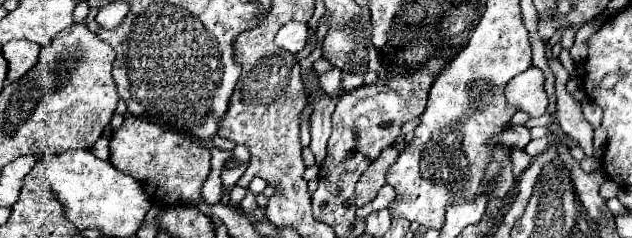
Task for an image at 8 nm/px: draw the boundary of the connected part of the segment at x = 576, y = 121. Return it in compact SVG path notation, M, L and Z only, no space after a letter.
M546 49L546 59L548 59L548 67L554 73L556 79L556 97L558 97L558 111L556 111L556 121L560 123L562 131L576 139L578 145L582 147L582 151L588 157L594 157L594 147L592 147L592 127L588 125L588 121L582 115L582 105L580 101L576 101L568 91L566 91L566 81L568 81L568 71L562 67L560 59L552 55L550 49Z

